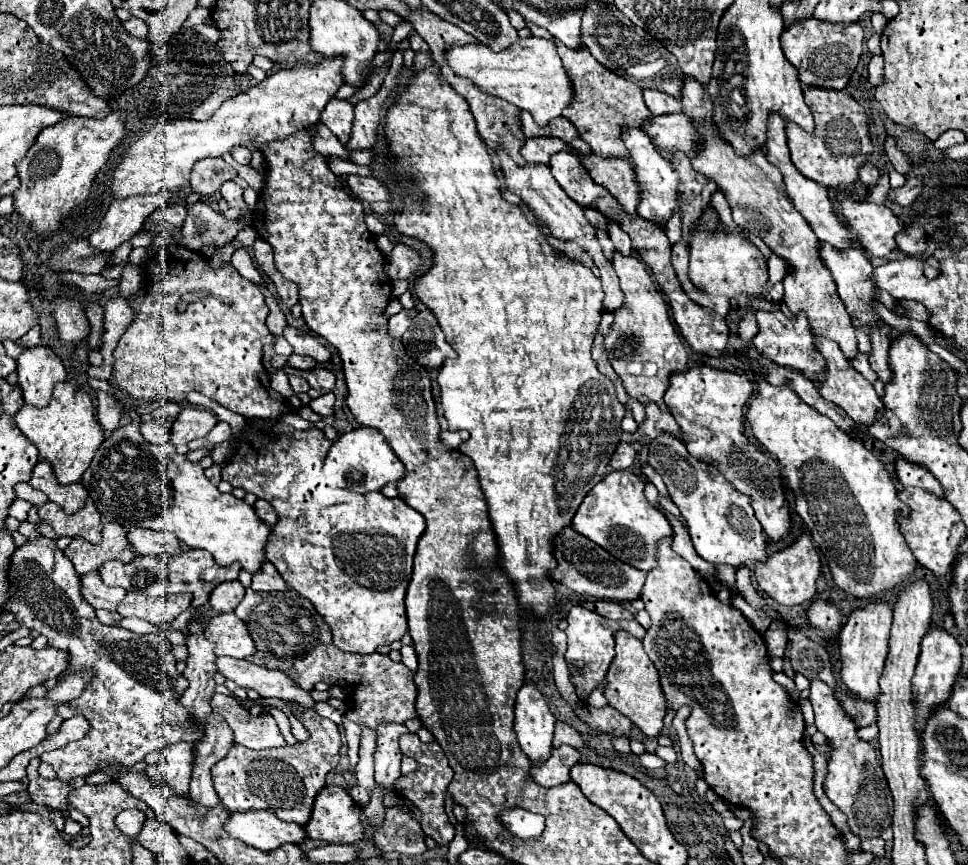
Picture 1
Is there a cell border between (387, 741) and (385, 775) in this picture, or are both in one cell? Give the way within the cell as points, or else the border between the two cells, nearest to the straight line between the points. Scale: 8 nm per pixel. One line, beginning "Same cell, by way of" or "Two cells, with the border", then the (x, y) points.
Same cell, by way of (383, 775)

